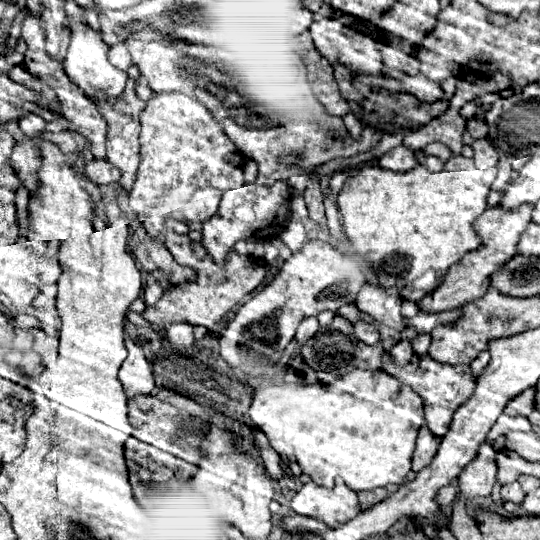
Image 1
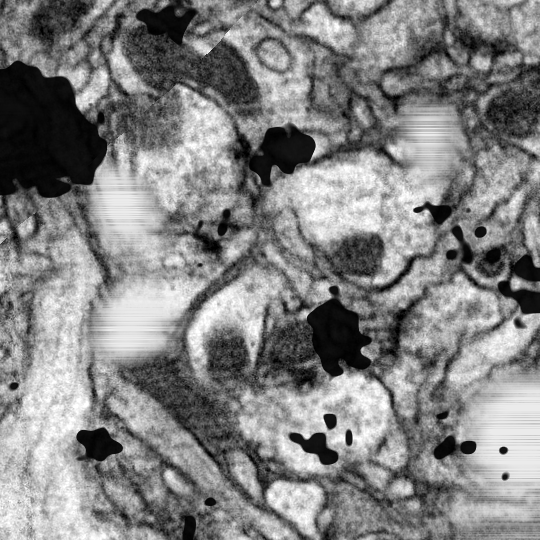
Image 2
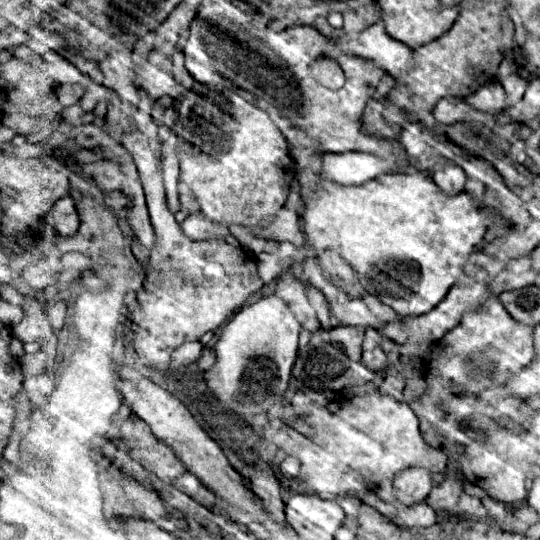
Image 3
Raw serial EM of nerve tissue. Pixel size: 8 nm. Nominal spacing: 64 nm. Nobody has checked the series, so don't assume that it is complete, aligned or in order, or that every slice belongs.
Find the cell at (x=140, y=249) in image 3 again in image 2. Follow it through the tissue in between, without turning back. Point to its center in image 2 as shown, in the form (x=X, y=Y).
(x=113, y=268)

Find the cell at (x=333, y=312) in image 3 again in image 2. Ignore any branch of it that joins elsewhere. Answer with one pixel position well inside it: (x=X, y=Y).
(x=323, y=292)

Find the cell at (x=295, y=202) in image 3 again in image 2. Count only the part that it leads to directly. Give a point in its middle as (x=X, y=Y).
(x=243, y=216)

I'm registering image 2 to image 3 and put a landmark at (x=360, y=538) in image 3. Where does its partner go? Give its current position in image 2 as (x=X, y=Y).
(x=341, y=516)

